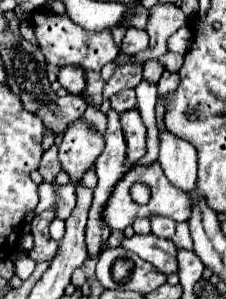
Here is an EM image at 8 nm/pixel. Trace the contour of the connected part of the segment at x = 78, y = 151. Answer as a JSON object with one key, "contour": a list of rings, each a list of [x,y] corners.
{"contour":[[[83,117],[73,121],[59,143],[59,161],[61,167],[69,173],[71,183],[77,183],[89,167],[93,167],[97,155],[105,147],[105,137]]]}

